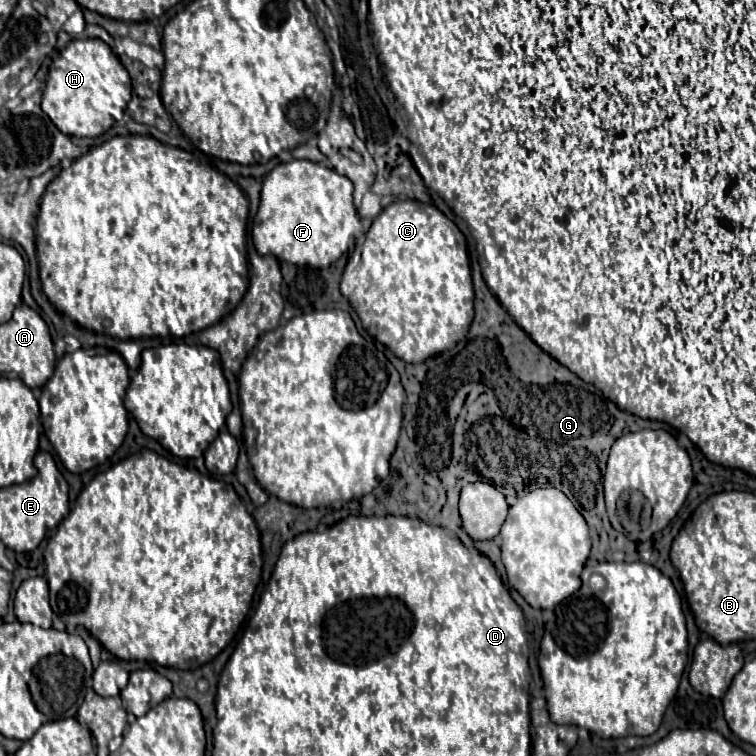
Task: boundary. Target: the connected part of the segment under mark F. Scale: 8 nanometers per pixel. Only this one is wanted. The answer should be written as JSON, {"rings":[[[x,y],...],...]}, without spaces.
{"rings":[[[293,160],[275,166],[267,174],[261,188],[261,204],[253,220],[253,244],[261,256],[271,254],[277,260],[285,260],[295,266],[329,268],[341,254],[353,249],[361,232],[361,220],[353,206],[353,184],[333,168],[325,168],[311,160]]]}

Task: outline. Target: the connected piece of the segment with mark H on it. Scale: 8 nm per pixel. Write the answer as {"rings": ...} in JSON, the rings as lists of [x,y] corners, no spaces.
{"rings":[[[71,40],[53,60],[43,90],[41,108],[63,134],[95,138],[107,132],[113,122],[123,118],[132,90],[131,78],[125,66],[103,40]]]}

